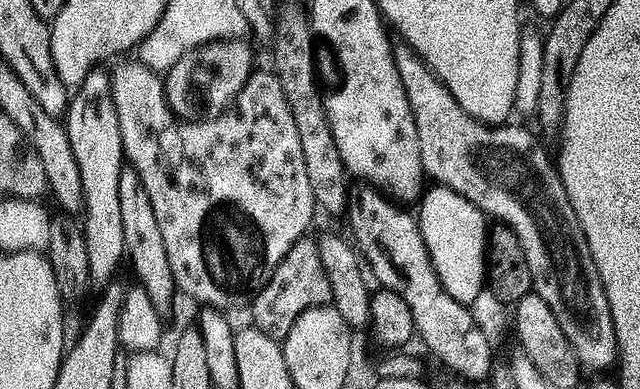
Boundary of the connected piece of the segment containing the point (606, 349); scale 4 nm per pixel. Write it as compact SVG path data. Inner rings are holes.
M400 44L395 47L396 63L398 64L398 76L402 76L402 88L406 88L406 96L410 100L410 108L414 112L414 124L418 124L418 144L422 144L422 164L424 165L425 175L429 179L432 178L433 183L439 184L446 189L452 189L458 196L465 197L470 204L482 211L488 220L494 220L502 226L508 226L518 236L518 240L522 244L522 252L526 252L526 260L530 264L530 272L532 273L532 285L534 294L543 305L550 308L550 312L557 317L558 324L562 326L562 332L565 333L566 340L572 346L572 350L576 358L580 361L581 367L585 371L589 370L608 370L617 365L620 356L620 345L616 339L616 329L614 328L614 316L610 308L610 300L606 296L606 288L602 284L602 276L598 272L598 264L594 264L594 256L590 252L590 244L584 238L584 230L580 227L578 216L574 212L574 208L568 199L568 193L564 187L564 180L560 177L557 167L548 159L545 147L542 145L541 139L531 134L528 130L523 130L520 126L512 126L513 124L505 124L498 127L490 127L484 125L483 122L476 118L470 117L462 108L462 104L458 104L458 100L454 100L454 92L450 92L450 88L446 88L446 84L422 59L416 55L416 51L408 46Z

